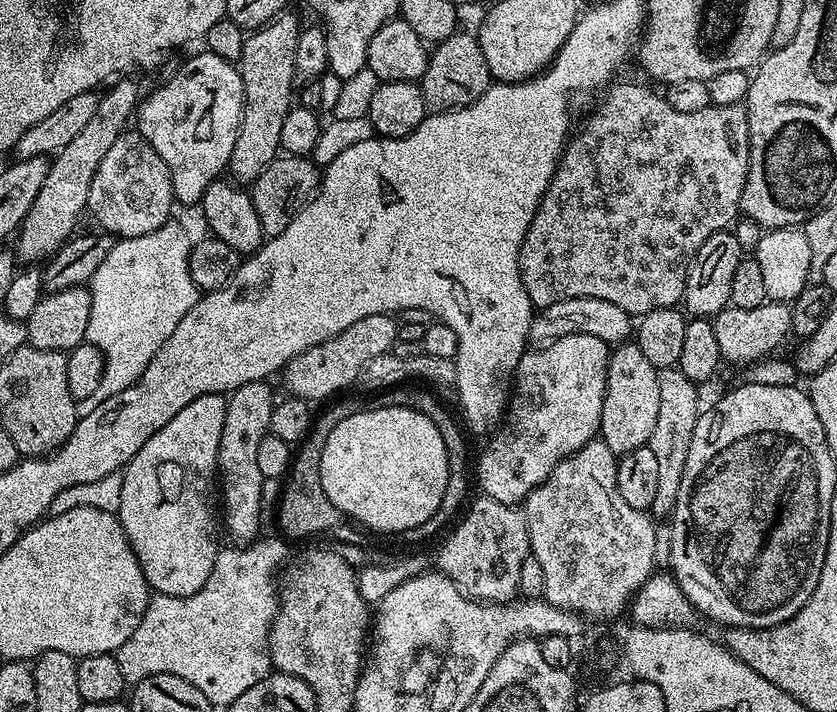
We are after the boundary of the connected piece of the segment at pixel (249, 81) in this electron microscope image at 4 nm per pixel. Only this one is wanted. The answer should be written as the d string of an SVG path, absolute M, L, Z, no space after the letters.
M285 10L264 27L249 31L240 48L238 67L244 87L244 113L240 119L238 138L234 142L234 154L230 154L228 168L237 176L235 179L241 185L248 186L253 180L257 180L262 170L266 170L266 166L270 166L270 162L281 151L282 122L288 109L294 104L292 87L298 84L294 50L301 27L302 21L291 10Z

